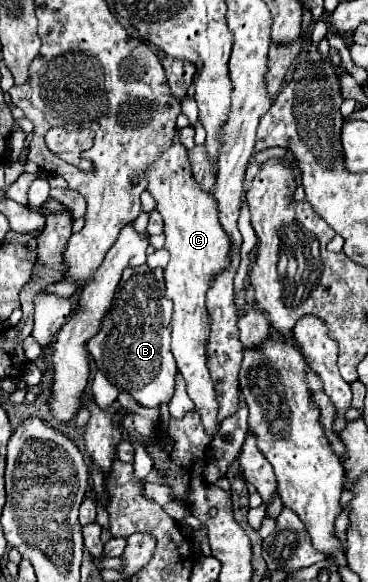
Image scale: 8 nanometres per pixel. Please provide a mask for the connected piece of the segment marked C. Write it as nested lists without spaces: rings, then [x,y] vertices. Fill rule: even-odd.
[[[179,132],[173,138],[173,144],[159,156],[147,170],[145,178],[149,182],[147,190],[157,202],[157,210],[165,222],[165,244],[171,260],[165,270],[167,298],[173,300],[173,318],[171,318],[171,352],[177,360],[177,368],[187,382],[187,394],[193,400],[197,412],[201,414],[205,430],[217,434],[217,394],[209,378],[207,356],[205,356],[205,338],[209,336],[209,314],[205,308],[205,294],[211,286],[211,280],[223,272],[229,264],[229,238],[223,232],[217,218],[217,202],[209,192],[203,192],[195,184],[191,164],[187,158],[187,148],[179,142]]]

